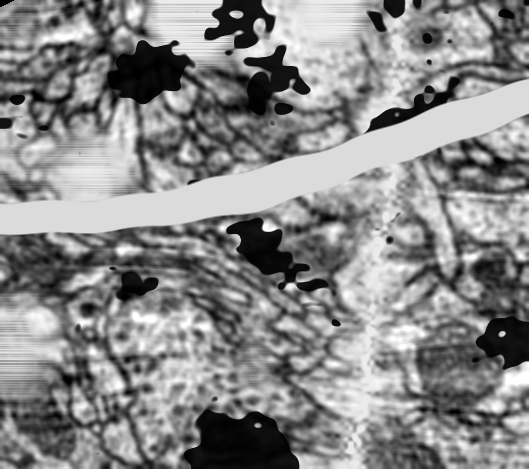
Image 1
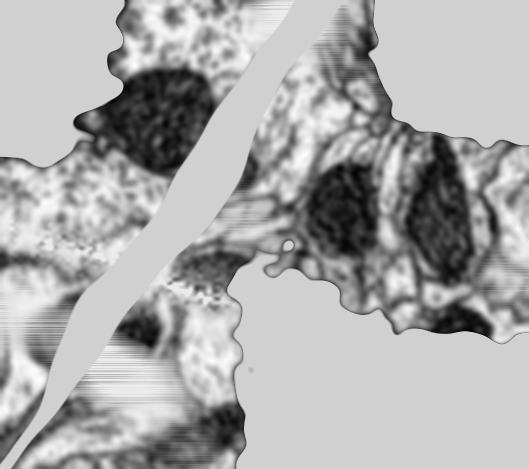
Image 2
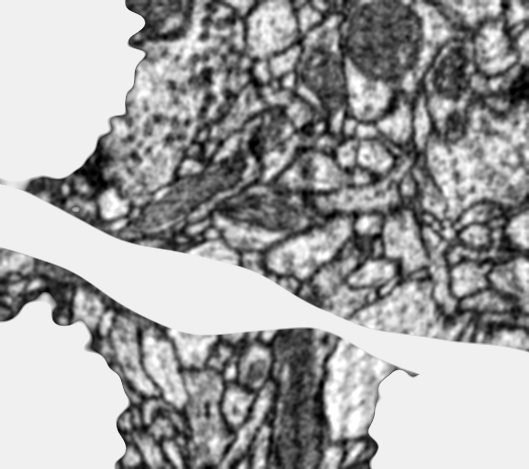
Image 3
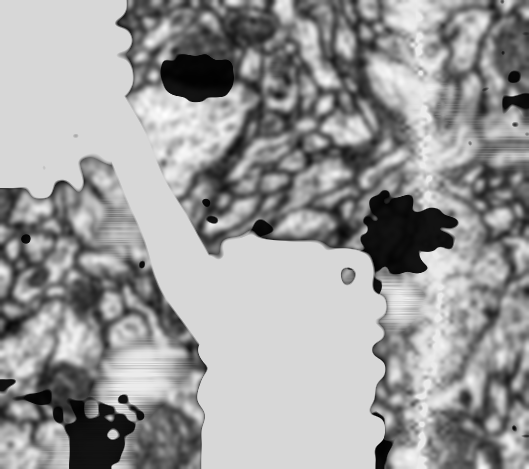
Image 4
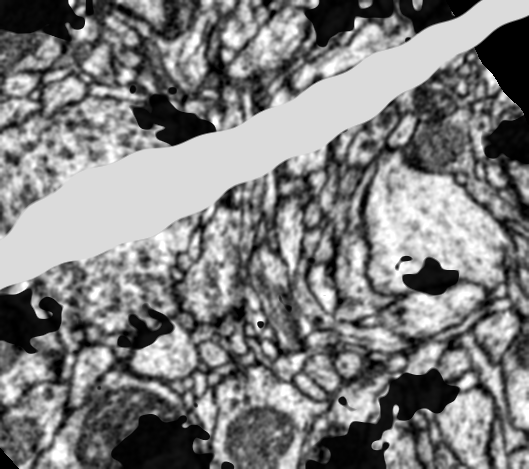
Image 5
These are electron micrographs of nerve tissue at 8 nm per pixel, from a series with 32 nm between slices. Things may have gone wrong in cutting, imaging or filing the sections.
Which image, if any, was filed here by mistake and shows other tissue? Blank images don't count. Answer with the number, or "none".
2

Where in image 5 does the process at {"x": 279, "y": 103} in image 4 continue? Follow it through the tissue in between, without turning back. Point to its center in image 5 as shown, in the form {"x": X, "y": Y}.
{"x": 366, "y": 145}

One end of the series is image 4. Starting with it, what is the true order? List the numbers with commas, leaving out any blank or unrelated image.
4, 5, 1, 3

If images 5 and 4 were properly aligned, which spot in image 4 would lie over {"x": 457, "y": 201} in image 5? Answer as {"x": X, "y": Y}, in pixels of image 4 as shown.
{"x": 144, "y": 99}

